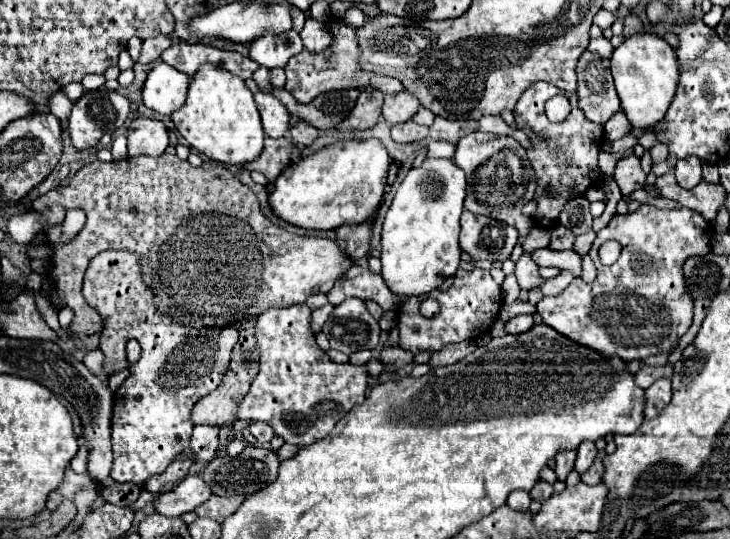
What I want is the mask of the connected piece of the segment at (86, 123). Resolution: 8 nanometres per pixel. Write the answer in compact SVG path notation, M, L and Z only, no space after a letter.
M101 87L87 91L69 117L69 135L75 149L99 145L105 133L113 133L127 121L129 99L117 91Z

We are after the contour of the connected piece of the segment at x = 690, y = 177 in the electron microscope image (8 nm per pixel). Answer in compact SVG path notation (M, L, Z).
M687 157L687 159L677 161L675 177L683 189L693 189L703 179L701 177L701 161L697 157Z

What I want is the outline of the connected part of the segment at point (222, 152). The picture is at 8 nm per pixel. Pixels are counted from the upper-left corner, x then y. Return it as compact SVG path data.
M201 65L201 69L189 81L185 105L171 113L171 119L191 149L207 155L217 163L241 165L261 155L265 133L257 105L253 101L253 93L243 79L229 75L217 65Z

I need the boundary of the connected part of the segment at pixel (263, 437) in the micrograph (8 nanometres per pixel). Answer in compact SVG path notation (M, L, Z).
M255 421L255 423L251 423L249 427L249 433L259 441L259 443L263 443L263 445L267 445L273 437L275 437L275 433L273 433L273 429L269 427L269 425L265 425L265 423L261 423L261 421Z

